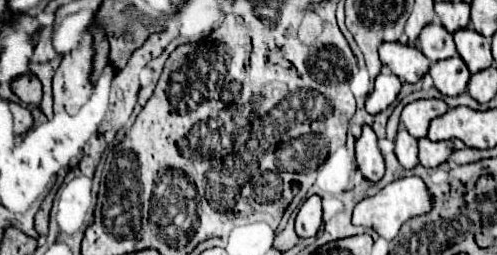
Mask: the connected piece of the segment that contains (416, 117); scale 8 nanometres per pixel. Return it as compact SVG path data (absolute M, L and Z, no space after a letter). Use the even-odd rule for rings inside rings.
M421 99L421 101L413 101L409 103L403 113L401 113L401 123L403 127L415 137L427 137L427 129L429 123L435 117L441 117L447 111L447 105L439 99Z

